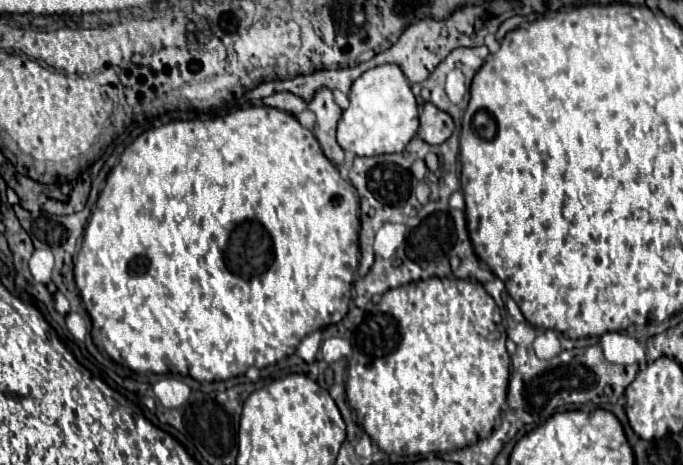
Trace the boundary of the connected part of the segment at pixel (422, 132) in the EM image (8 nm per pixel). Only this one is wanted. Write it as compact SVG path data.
M433 103L423 105L419 119L419 137L423 137L423 141L427 141L429 145L441 145L453 133L453 119Z

